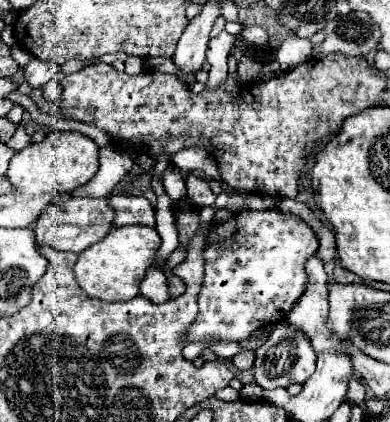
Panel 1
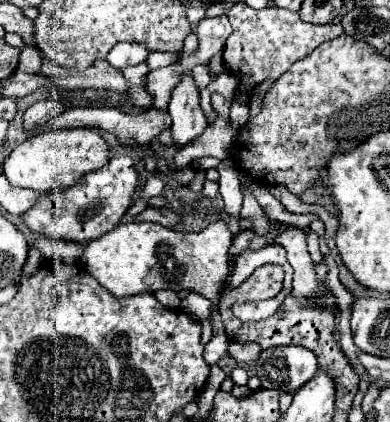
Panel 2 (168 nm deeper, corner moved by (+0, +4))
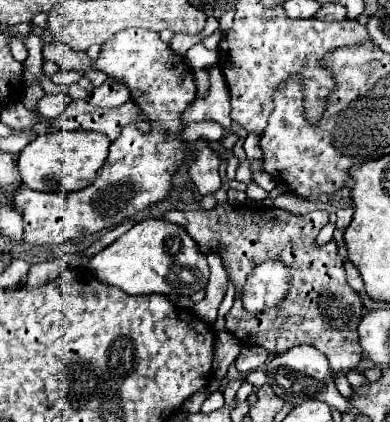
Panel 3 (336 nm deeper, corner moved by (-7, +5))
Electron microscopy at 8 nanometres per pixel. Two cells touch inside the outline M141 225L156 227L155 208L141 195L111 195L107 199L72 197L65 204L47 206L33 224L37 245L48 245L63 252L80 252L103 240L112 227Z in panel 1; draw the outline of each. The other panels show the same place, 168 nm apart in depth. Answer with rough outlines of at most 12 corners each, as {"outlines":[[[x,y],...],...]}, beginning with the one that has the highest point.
{"outlines":[[[111,195],[113,227],[156,227],[155,208],[141,195]],[[72,197],[33,224],[37,245],[80,252],[113,227],[108,199]]]}

